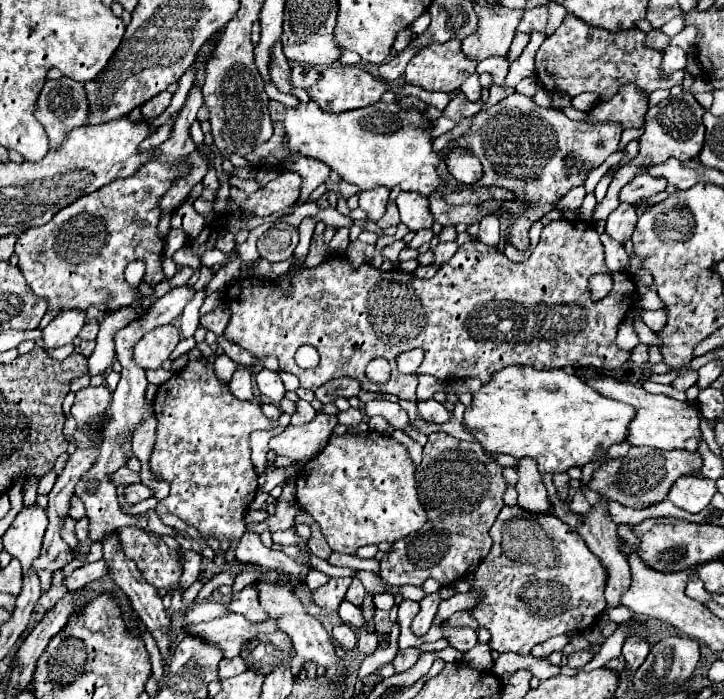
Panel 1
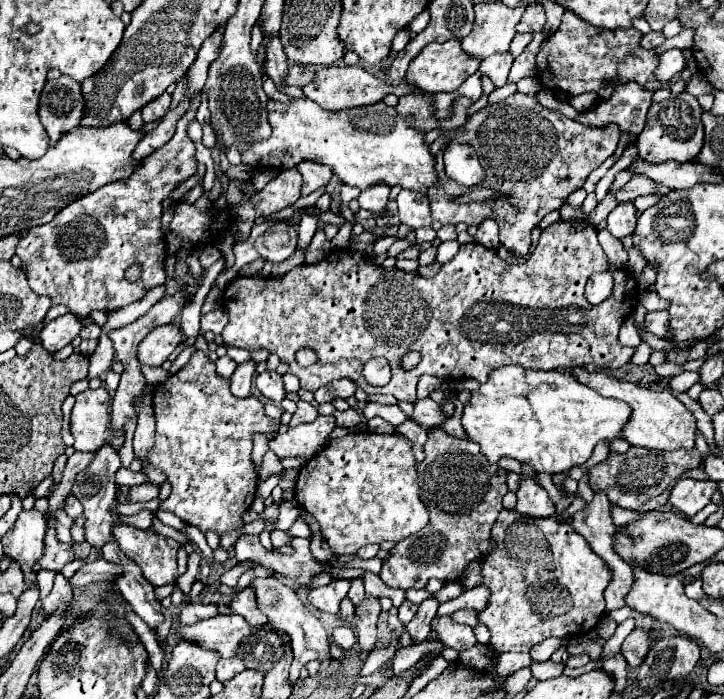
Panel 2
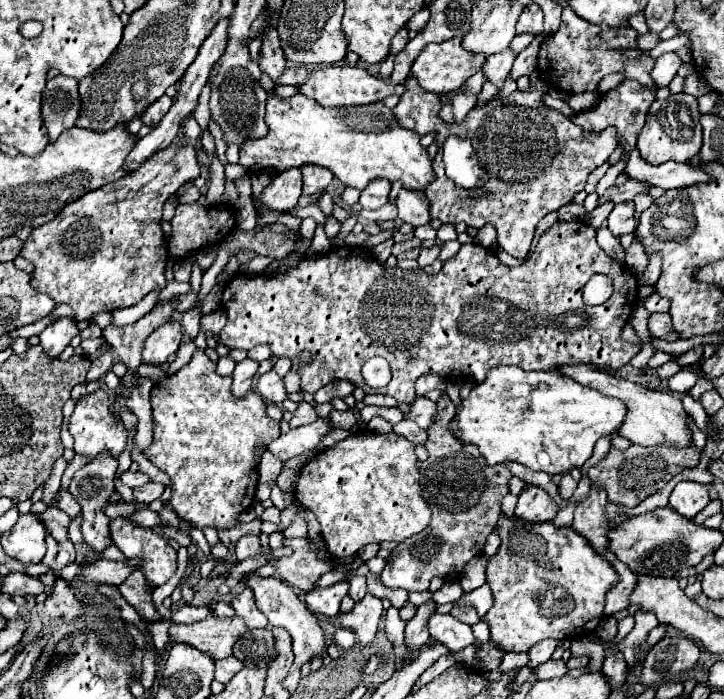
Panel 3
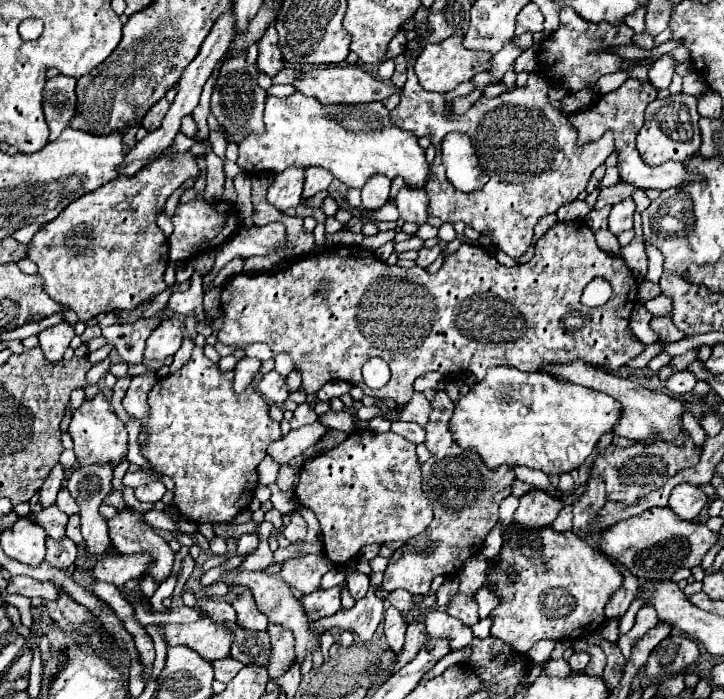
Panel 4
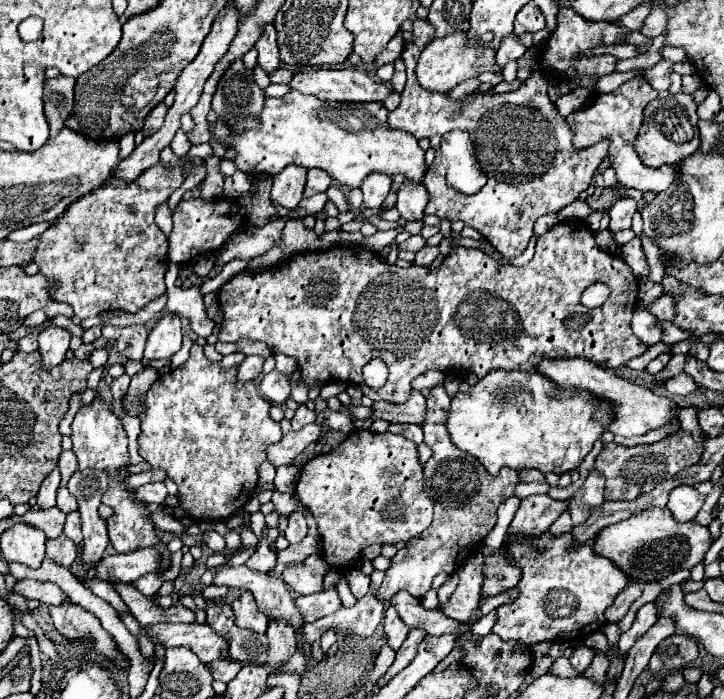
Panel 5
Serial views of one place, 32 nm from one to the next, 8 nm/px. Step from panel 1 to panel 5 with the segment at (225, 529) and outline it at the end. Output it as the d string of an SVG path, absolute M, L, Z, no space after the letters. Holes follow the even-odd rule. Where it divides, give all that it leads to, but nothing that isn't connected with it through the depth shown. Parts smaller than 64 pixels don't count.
M194 344L192 350L190 350L190 358L188 358L182 366L178 366L176 370L172 370L172 372L168 372L168 374L162 374L162 376L150 386L150 390L148 390L148 392L144 394L144 398L142 398L142 410L140 410L140 414L138 414L138 418L140 418L140 422L142 422L142 424L140 424L142 432L140 432L140 436L138 436L138 454L140 454L146 462L150 462L152 466L162 468L162 470L168 472L168 478L174 480L174 484L178 486L180 506L182 506L192 518L196 518L196 520L200 520L200 522L226 520L226 518L230 518L234 512L242 510L242 506L250 500L250 496L252 496L252 492L254 492L254 488L256 488L256 482L258 482L258 466L266 460L266 448L268 448L270 444L276 444L278 440L282 440L280 424L274 422L274 420L270 418L270 414L268 414L268 412L270 412L270 402L262 398L262 394L260 394L260 390L256 388L254 382L246 382L244 386L238 388L238 386L236 386L236 370L238 370L238 366L222 368L222 364L212 364L212 362L204 356L202 346Z

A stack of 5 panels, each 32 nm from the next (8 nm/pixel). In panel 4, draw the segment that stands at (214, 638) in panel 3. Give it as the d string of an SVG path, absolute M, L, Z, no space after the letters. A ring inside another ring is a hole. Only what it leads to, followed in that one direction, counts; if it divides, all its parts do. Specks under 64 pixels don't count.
M208 616L192 624L162 624L162 630L168 646L188 646L208 662L230 654L232 632L226 626L218 626Z

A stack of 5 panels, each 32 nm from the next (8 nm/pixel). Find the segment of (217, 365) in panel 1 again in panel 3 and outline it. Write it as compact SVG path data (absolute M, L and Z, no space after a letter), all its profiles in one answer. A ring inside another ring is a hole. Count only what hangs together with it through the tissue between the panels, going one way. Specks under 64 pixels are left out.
M230 356L221 357L217 361L216 371L222 376L230 375L233 373L236 362Z

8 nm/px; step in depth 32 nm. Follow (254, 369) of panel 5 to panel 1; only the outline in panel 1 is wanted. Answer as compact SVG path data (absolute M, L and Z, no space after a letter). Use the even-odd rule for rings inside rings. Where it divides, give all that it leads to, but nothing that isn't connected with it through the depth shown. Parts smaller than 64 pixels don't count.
M242 366L234 372L232 380L230 380L230 392L240 398L240 400L252 400L252 370L248 366Z

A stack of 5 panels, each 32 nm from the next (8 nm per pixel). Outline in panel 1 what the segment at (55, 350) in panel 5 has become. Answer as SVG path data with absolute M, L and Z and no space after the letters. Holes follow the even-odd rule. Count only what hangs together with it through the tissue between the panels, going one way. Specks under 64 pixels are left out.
M64 310L58 318L54 318L44 330L42 330L42 340L44 340L44 348L60 348L70 344L80 328L84 326L84 312L76 312L76 310Z

